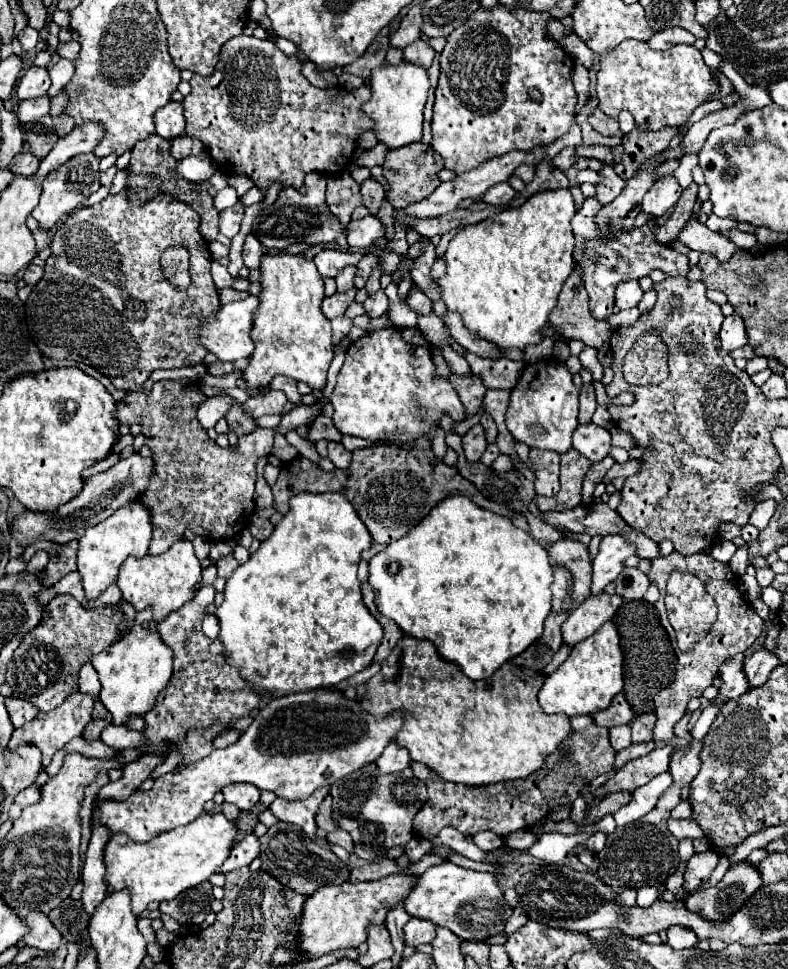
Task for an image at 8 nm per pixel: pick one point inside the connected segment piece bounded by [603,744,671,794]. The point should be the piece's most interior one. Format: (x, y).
(636, 773)

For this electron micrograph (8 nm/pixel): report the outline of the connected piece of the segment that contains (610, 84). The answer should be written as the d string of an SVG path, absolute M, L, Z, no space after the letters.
M623 40L611 54L601 58L601 68L597 72L597 98L601 112L609 118L617 118L621 110L629 110L635 120L635 126L643 130L663 130L667 126L671 128L683 126L693 114L693 110L699 104L711 100L711 96L715 96L717 92L719 92L719 82L703 62L701 52L687 44L679 44L663 52L649 48L647 42Z

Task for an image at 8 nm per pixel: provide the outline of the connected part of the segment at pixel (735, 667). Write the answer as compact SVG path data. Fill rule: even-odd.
M739 654L731 662L727 662L719 668L719 678L723 680L723 684L719 686L719 694L717 694L717 698L711 700L711 704L725 704L729 700L737 700L743 692L747 692L747 678L743 676L743 670L739 668L743 658L745 656Z

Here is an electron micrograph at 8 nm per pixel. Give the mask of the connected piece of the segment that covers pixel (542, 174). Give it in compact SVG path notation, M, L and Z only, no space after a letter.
M545 160L545 162L537 164L535 180L529 182L523 192L517 192L517 196L511 200L509 208L521 206L529 196L533 196L533 194L537 194L537 192L543 192L543 190L557 190L557 188L569 188L567 176L561 174L559 170L553 170L553 168L549 166L549 160Z

